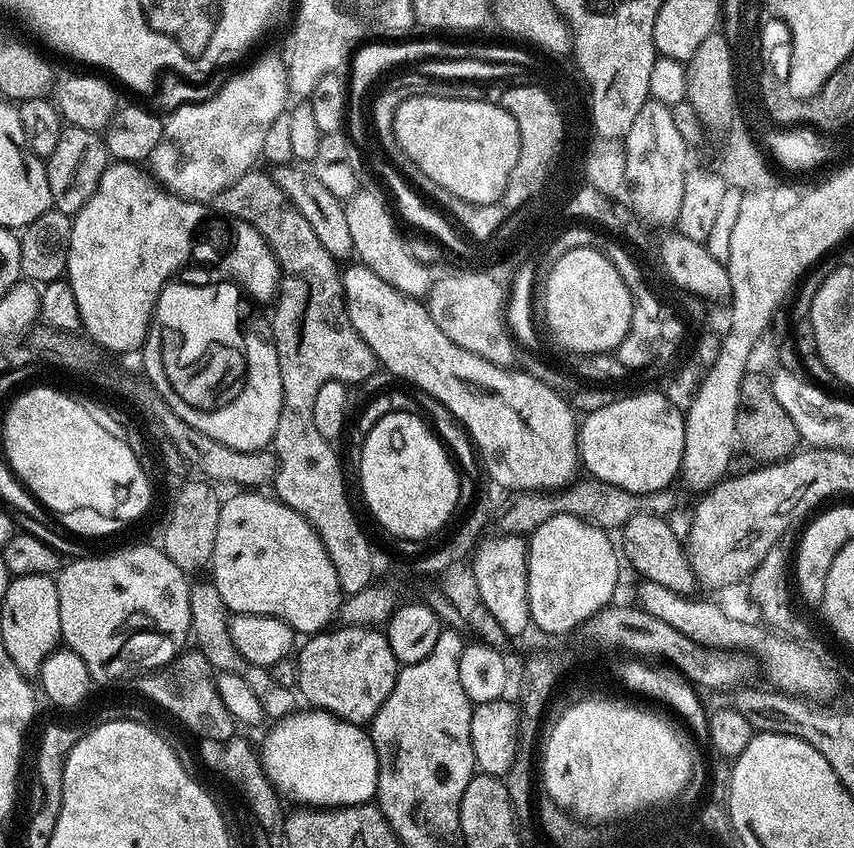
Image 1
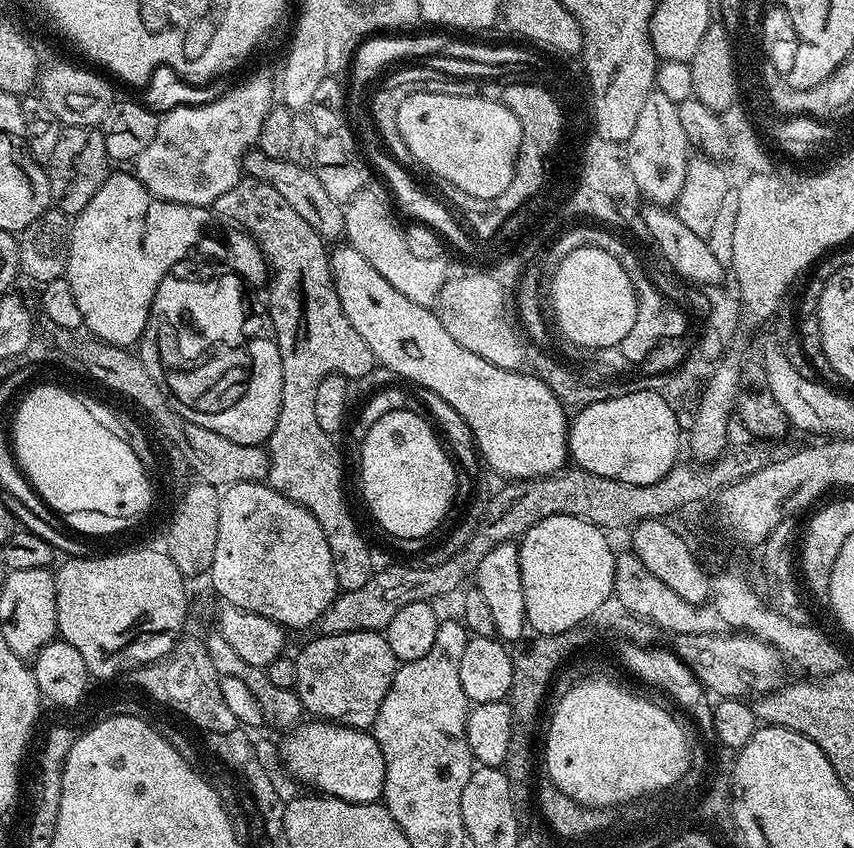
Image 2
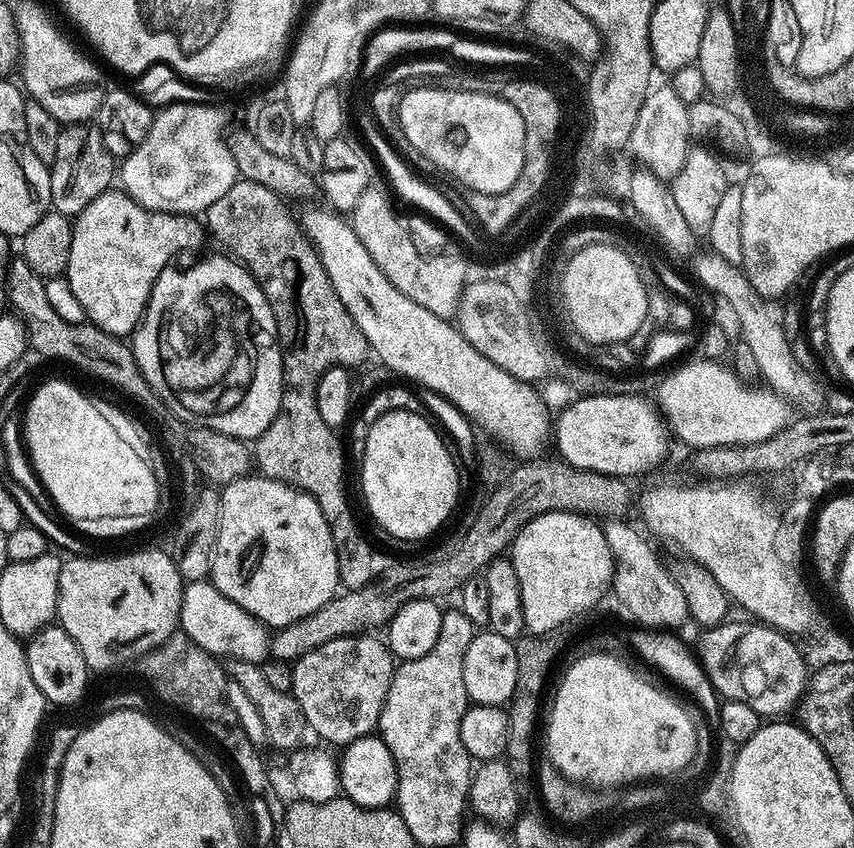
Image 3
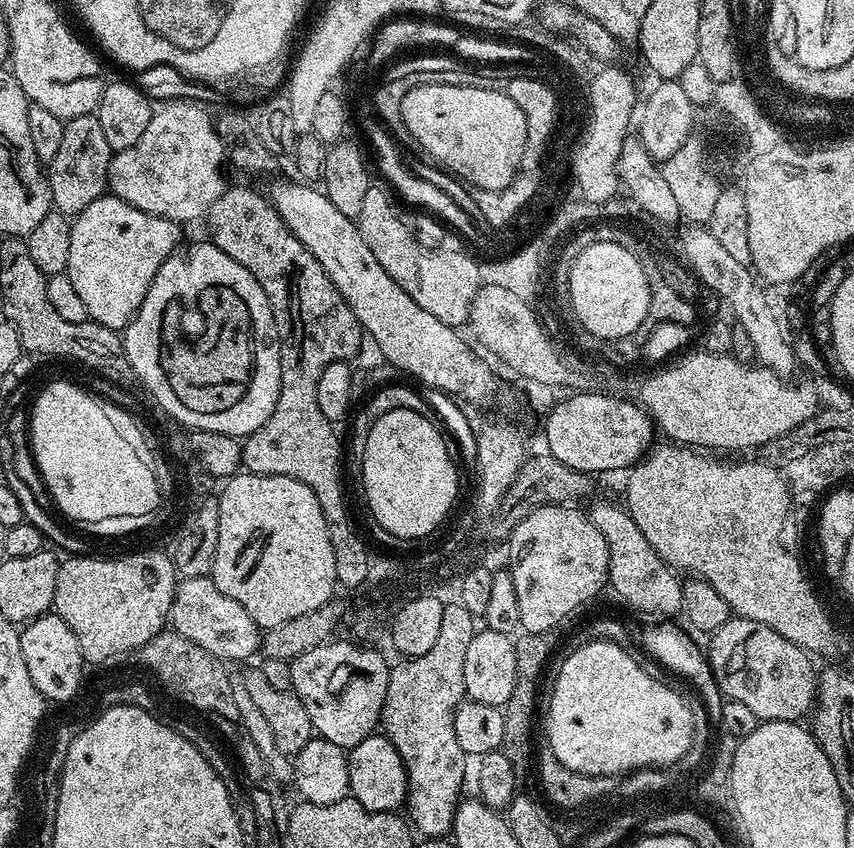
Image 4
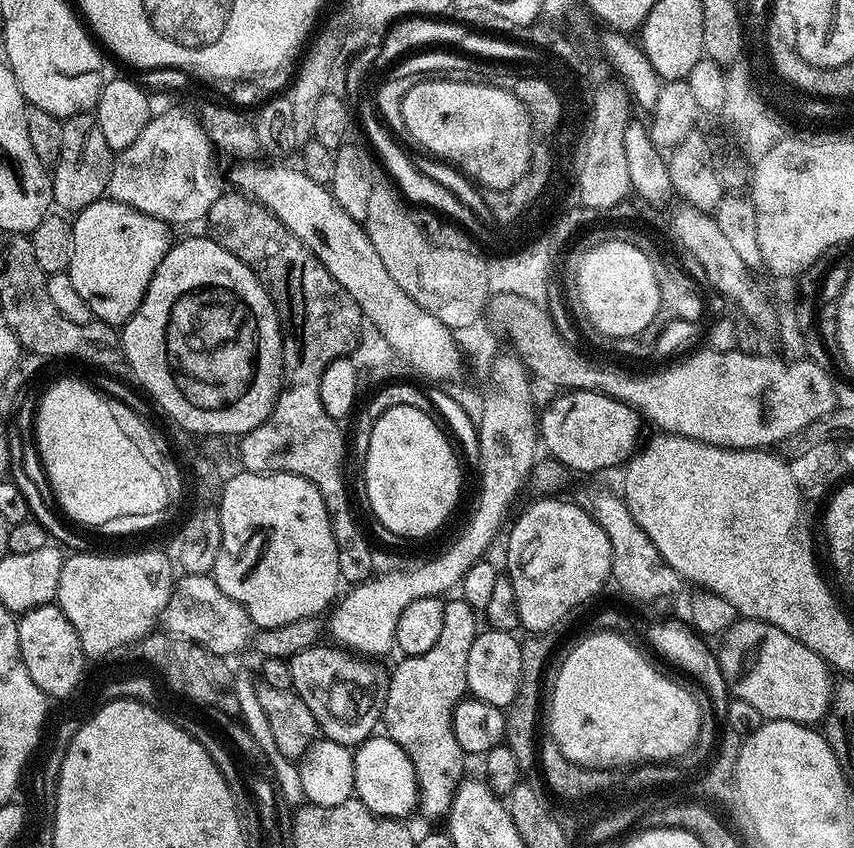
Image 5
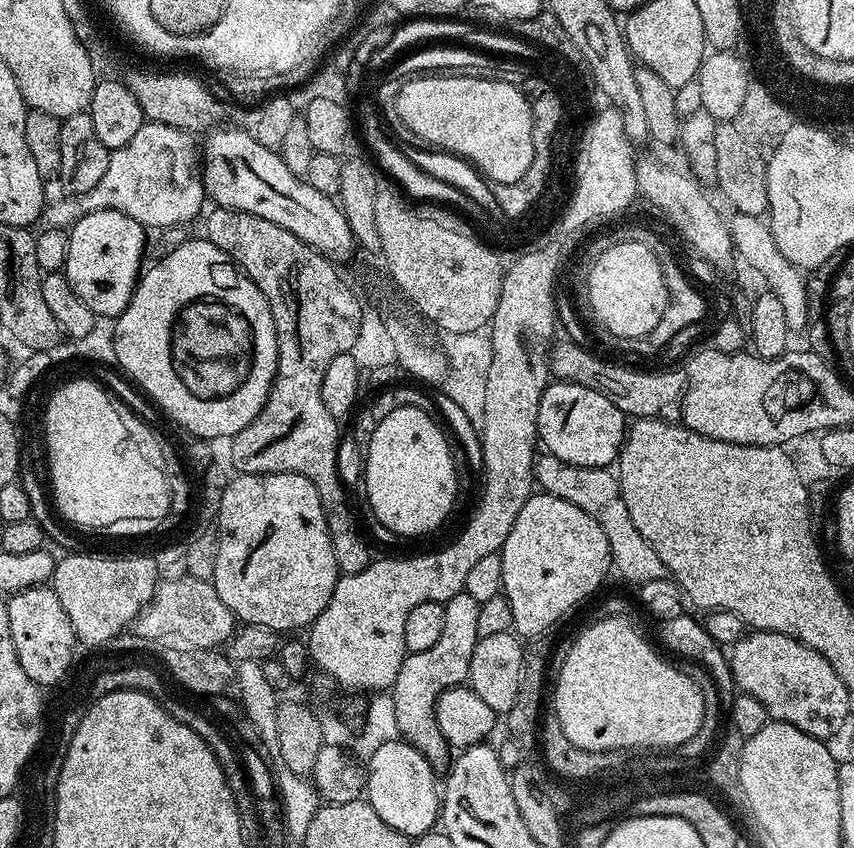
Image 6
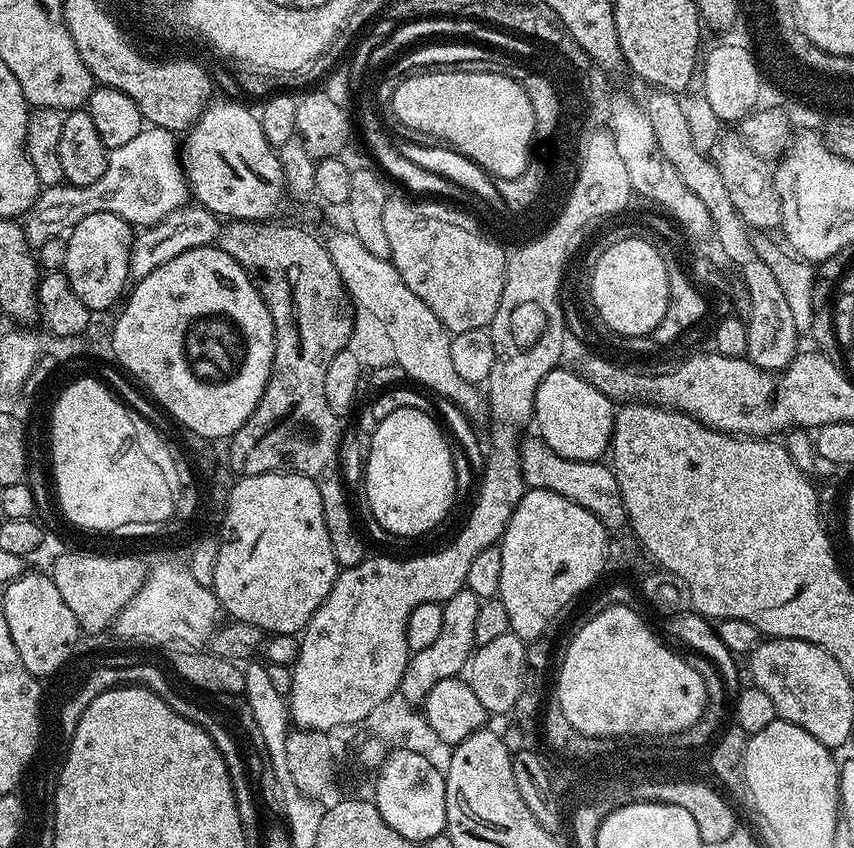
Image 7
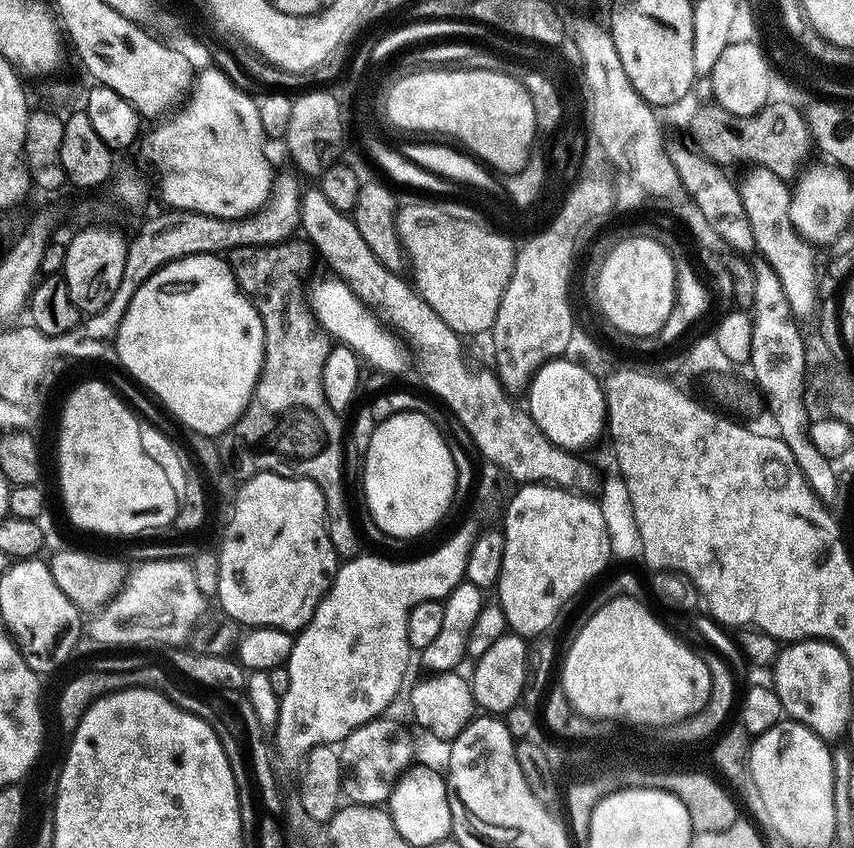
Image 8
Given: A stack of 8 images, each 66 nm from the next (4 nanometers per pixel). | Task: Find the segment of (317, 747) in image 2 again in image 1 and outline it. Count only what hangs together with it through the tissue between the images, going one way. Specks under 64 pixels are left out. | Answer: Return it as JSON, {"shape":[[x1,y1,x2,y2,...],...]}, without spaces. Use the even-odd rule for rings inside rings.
{"shape":[[297,710,291,715,279,717,259,749,260,763,270,783,281,797,297,800,297,805,313,810,348,808,351,804,369,803,376,795,378,782,378,754,374,750,371,735,361,725,351,724,329,712]]}

